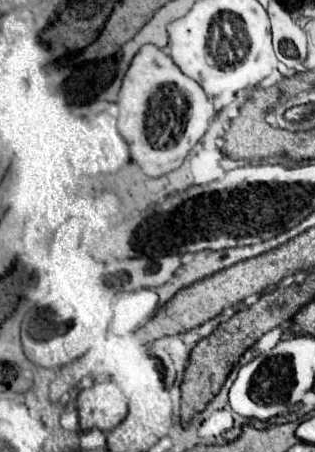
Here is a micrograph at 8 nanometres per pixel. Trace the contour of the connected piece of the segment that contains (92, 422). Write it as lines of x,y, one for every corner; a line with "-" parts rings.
97,383
77,395
79,429
111,431
127,415
127,399
113,383

